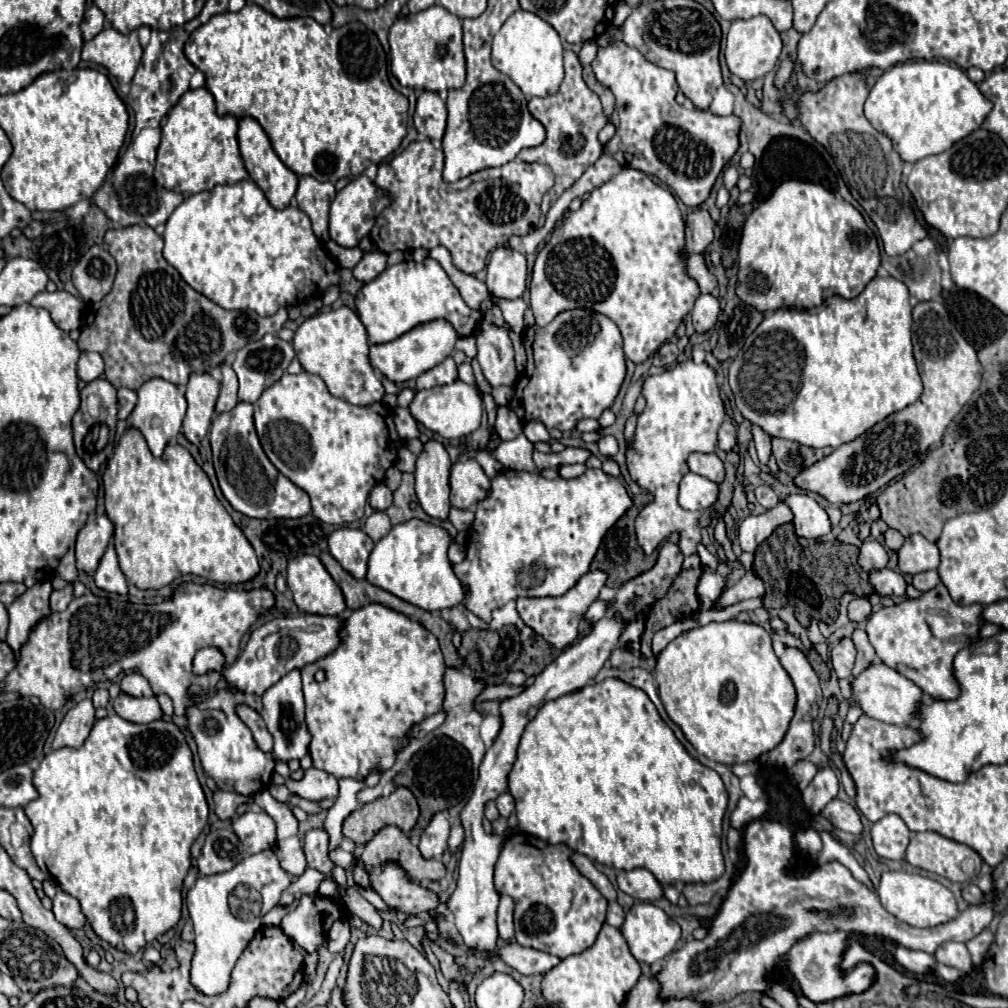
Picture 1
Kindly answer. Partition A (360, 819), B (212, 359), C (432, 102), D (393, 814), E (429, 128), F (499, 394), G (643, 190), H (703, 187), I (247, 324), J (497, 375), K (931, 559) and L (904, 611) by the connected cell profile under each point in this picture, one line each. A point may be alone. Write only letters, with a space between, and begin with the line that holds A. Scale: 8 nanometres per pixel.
A D
B I
C E
F
G
H
J
K
L

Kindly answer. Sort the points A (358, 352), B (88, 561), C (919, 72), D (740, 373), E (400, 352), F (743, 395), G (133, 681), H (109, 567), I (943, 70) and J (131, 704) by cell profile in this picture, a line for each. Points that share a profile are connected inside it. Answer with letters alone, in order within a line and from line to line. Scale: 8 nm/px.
A
B
C I
D F
E
G
H
J

